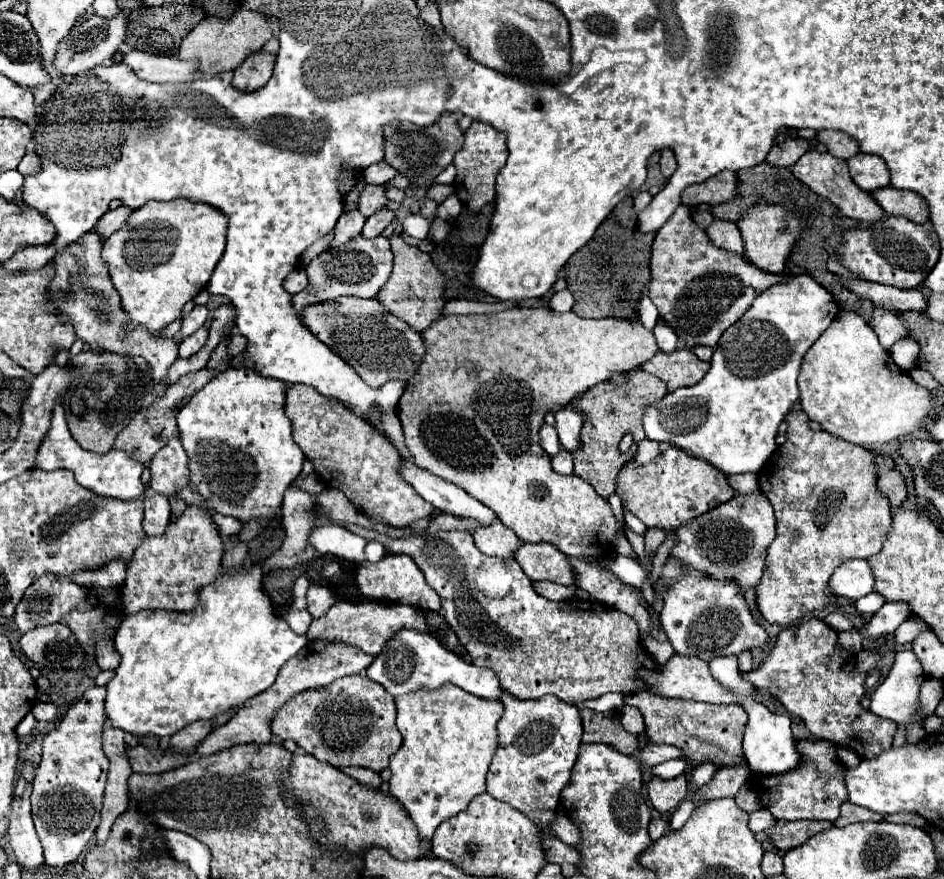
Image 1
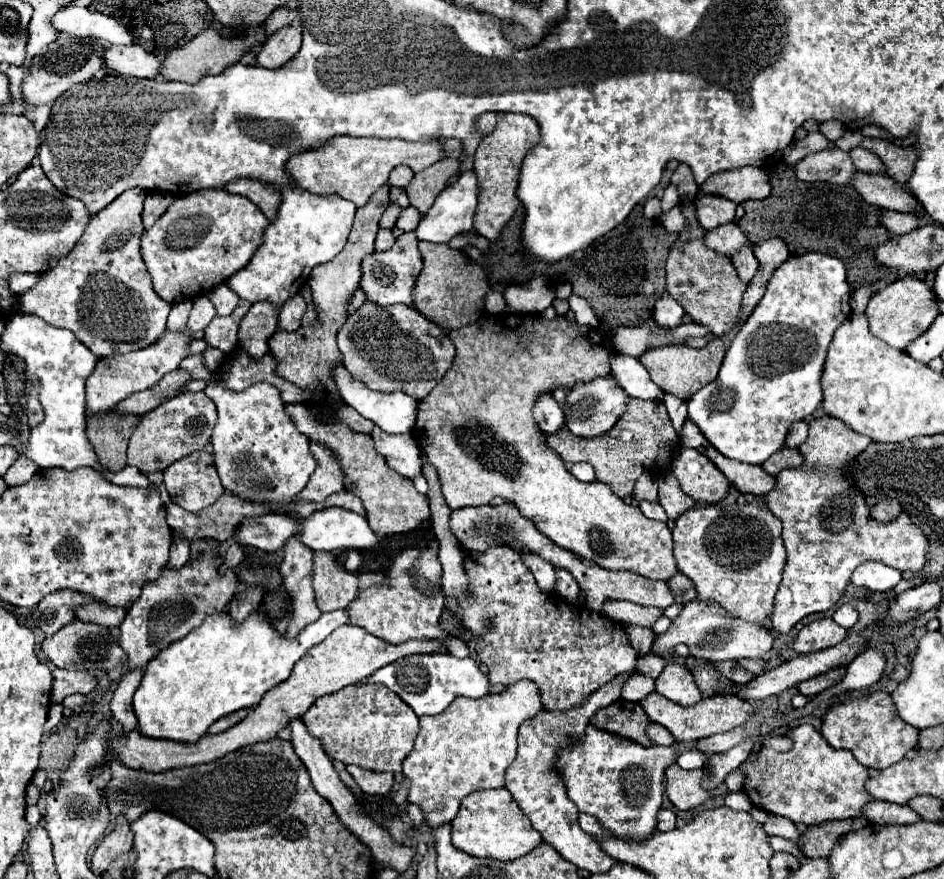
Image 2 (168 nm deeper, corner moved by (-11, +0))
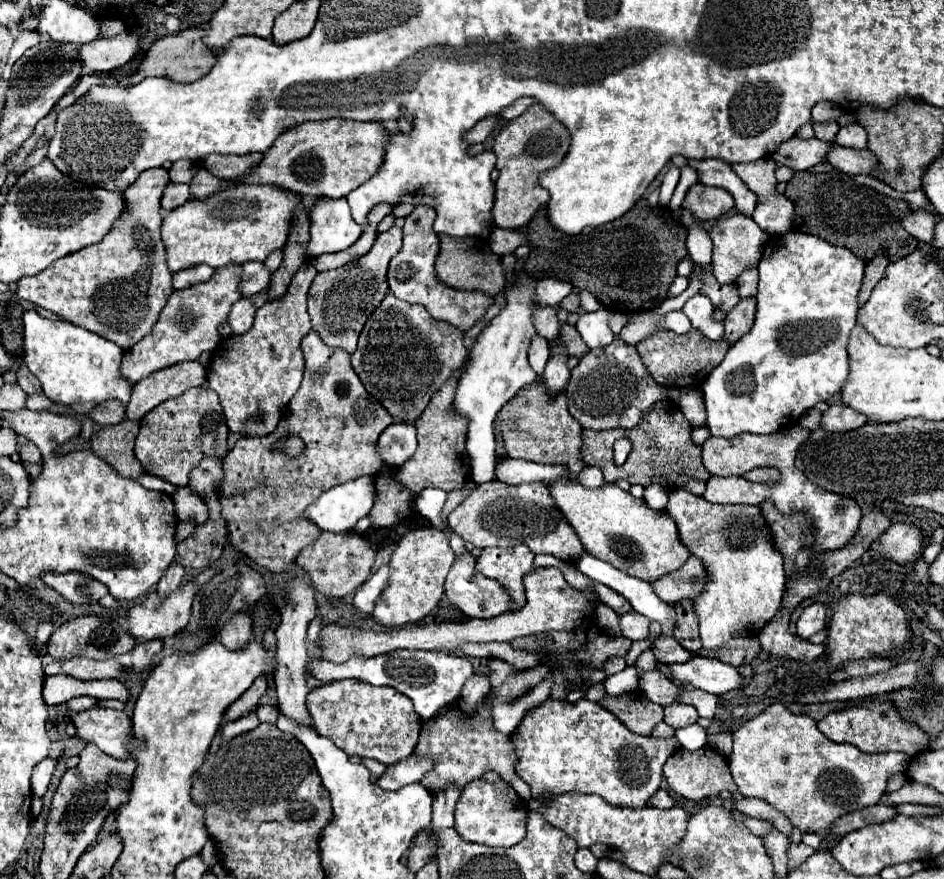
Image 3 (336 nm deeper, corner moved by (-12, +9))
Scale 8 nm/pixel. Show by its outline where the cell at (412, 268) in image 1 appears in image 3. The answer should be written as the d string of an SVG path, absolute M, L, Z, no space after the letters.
M441 234L441 252L437 258L439 280L457 290L481 290L489 296L505 288L505 268L497 254L491 254L489 242L483 238L451 238Z

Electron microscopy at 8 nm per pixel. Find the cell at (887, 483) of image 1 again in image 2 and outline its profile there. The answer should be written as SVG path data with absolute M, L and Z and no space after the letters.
M880 499L872 507L872 517L880 523L888 523L890 519L896 519L902 513L902 503L898 499Z

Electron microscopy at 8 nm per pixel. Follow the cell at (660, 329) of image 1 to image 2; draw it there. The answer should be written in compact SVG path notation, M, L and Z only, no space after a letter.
M662 297L654 309L654 321L662 327L680 327L684 309L670 297Z

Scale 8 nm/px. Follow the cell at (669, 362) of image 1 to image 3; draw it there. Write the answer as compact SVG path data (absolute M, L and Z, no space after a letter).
M657 330L649 338L637 342L637 350L655 382L669 388L699 388L707 374L725 358L729 342L711 342L699 330L689 330L683 336L677 336L671 330Z

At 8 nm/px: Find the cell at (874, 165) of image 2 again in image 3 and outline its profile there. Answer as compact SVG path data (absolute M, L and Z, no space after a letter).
M857 122L845 124L839 128L835 142L839 146L845 146L845 148L867 148L867 132Z

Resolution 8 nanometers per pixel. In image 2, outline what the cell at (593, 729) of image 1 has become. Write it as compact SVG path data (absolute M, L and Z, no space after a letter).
M618 699L618 701L610 703L608 707L598 709L594 713L594 717L590 719L590 723L596 729L616 733L616 735L626 737L642 747L652 745L652 741L646 737L646 731L644 731L646 725L650 723L650 719L638 703Z

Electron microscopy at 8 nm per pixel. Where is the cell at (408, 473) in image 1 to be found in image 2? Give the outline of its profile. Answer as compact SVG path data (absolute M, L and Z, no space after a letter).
M374 427L372 439L376 443L376 451L386 457L388 465L396 473L408 479L414 479L420 475L422 461L418 457L418 447L412 435L390 435L390 433L384 433L380 427Z

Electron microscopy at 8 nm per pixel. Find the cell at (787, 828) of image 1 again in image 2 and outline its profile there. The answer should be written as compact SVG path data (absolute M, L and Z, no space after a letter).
M854 817L854 819L842 819L842 821L826 821L814 827L806 827L806 831L800 835L800 849L806 857L818 859L826 857L838 837L846 835L848 831L862 829L866 827L868 821L864 817Z

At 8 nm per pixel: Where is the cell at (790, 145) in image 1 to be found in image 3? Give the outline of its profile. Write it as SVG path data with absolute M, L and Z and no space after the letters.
M823 122L823 124L815 124L815 138L823 140L823 142L833 142L837 130L839 130L839 124L837 124L837 122Z

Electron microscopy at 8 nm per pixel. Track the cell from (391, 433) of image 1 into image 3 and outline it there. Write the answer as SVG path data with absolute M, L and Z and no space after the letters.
M471 554L461 556L453 562L453 566L447 574L447 580L445 580L445 594L451 604L455 604L463 614L467 614L471 618L495 618L503 612L511 610L511 598L509 598L509 592L505 590L505 586L499 586L499 582L477 572L475 558Z

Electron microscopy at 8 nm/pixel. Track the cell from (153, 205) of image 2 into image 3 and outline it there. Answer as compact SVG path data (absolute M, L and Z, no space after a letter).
M171 182L171 184L165 188L165 192L163 192L161 208L169 212L169 210L181 206L183 202L187 202L189 196L191 196L191 194L189 194L189 186L187 186L187 184L175 184L175 182Z

